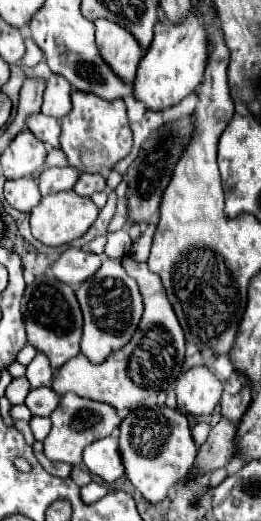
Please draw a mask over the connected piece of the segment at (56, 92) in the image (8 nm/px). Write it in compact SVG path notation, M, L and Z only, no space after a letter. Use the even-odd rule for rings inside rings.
M53 75L47 81L47 87L45 87L45 93L43 93L41 113L49 115L49 117L55 117L55 119L65 117L71 111L69 93L71 93L71 85L67 83L67 79L63 79L59 75Z

